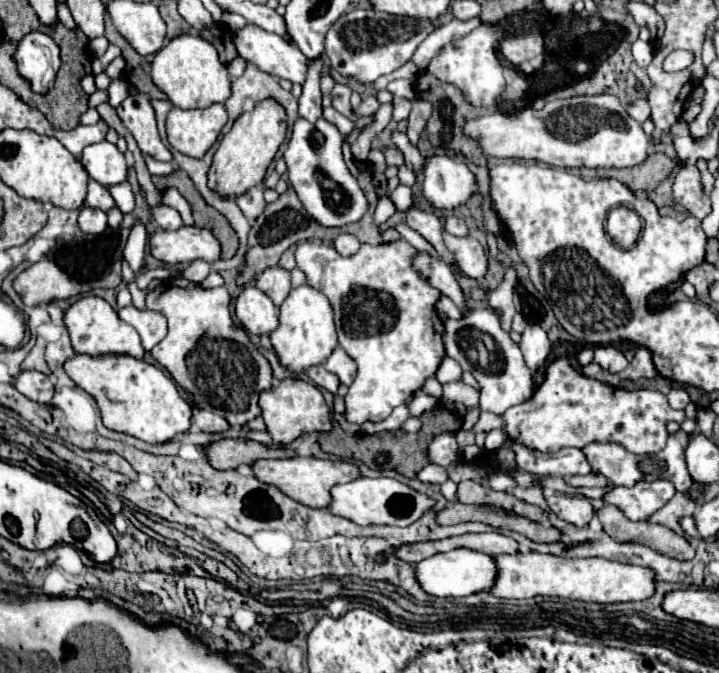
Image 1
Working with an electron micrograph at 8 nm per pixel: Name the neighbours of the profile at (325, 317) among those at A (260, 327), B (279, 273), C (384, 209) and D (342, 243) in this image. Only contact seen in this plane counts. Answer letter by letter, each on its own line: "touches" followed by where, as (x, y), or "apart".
A: touches (278, 320)
B: touches (285, 298)
C: apart
D: apart

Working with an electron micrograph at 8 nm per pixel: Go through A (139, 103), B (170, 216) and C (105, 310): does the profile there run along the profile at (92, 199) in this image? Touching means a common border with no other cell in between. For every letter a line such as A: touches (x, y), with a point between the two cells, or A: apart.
A: apart
B: apart
C: apart

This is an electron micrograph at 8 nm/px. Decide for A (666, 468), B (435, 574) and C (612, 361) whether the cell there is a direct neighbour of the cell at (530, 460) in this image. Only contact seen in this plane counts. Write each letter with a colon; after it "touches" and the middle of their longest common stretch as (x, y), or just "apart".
A: touches (587, 459)
B: apart
C: apart

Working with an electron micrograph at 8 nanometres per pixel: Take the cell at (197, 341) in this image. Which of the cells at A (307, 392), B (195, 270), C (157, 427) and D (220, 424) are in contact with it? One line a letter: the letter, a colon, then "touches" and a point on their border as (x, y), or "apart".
A: touches (258, 397)
B: touches (190, 279)
C: touches (174, 381)
D: touches (214, 413)

